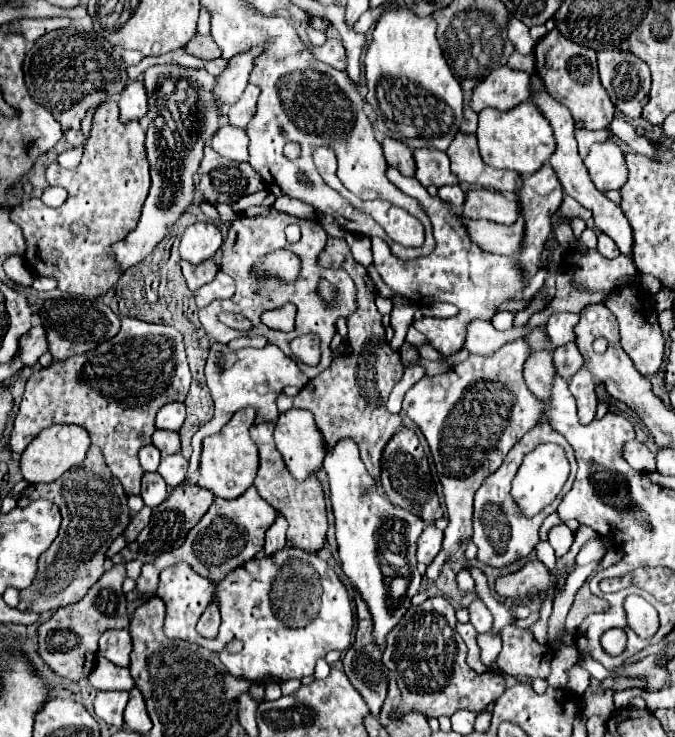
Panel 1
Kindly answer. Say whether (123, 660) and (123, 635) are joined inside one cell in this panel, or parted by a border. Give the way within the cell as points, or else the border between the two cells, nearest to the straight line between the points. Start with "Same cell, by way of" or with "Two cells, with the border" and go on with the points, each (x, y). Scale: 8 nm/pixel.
Same cell, by way of (121, 648)

